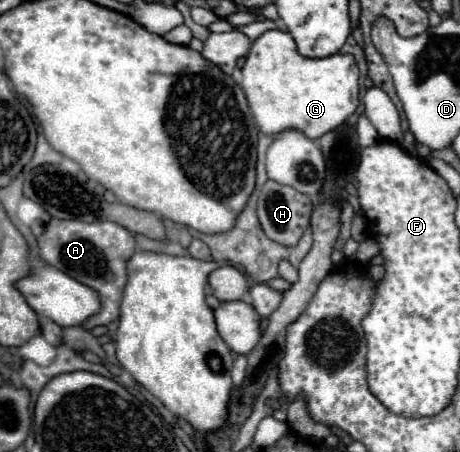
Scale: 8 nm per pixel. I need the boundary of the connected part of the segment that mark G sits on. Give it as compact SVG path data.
M269 30L263 36L259 36L245 60L243 66L243 90L249 102L249 108L255 116L255 122L263 134L275 136L285 130L299 130L307 138L317 140L323 134L339 128L355 110L357 110L357 86L359 88L359 70L355 58L351 54L331 54L327 58L305 58L297 52L297 44L289 32L281 30Z

